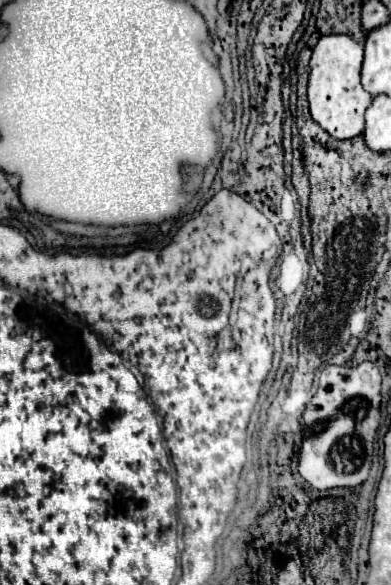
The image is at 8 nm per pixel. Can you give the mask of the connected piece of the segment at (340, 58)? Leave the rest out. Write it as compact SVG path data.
M323 36L313 48L311 56L311 74L309 74L309 108L313 120L329 132L333 138L345 140L363 134L365 110L373 102L373 96L367 94L361 86L361 62L363 46L351 36Z

